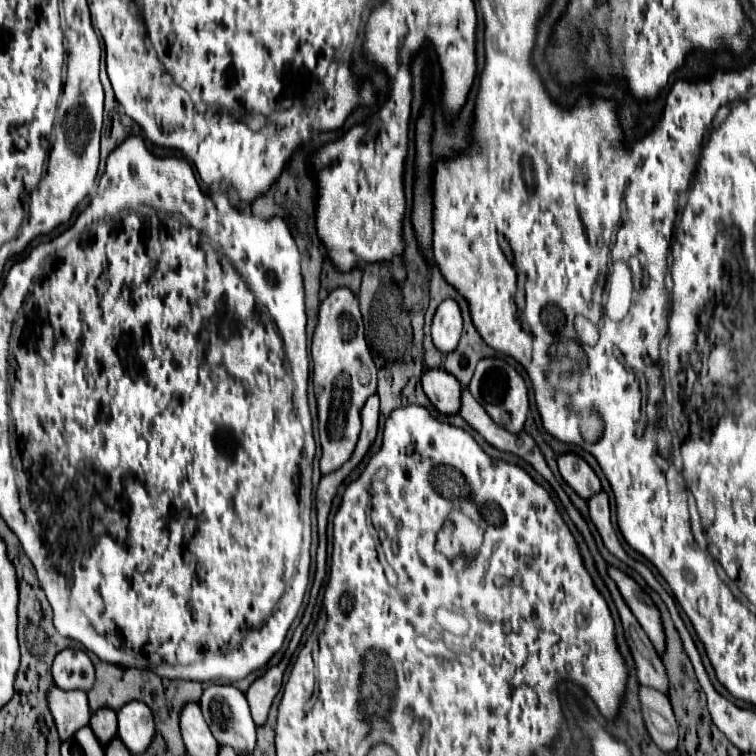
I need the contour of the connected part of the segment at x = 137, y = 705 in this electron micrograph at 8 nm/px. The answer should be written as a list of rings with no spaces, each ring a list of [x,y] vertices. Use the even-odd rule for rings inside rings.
[[[133,700],[117,712],[117,718],[119,738],[123,740],[123,744],[131,754],[143,754],[151,746],[151,740],[157,732],[151,708],[141,700]]]

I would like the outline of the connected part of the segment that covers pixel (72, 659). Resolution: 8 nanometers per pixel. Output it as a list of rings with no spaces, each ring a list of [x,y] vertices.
[[[61,650],[53,660],[53,680],[61,690],[91,690],[95,684],[95,668],[83,650]]]

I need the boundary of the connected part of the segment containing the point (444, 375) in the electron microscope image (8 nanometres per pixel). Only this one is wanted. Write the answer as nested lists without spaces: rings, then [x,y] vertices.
[[[425,370],[421,378],[423,390],[441,414],[457,414],[461,408],[461,384],[447,370]]]

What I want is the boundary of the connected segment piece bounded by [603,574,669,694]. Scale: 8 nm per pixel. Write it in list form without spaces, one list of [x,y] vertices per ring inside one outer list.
[[[607,574],[603,576],[603,580],[605,580],[607,588],[611,590],[611,596],[617,604],[617,610],[619,610],[619,616],[621,616],[621,622],[623,622],[623,628],[625,628],[625,636],[627,636],[627,642],[631,646],[631,652],[633,652],[633,658],[635,658],[635,664],[637,664],[639,682],[643,686],[659,690],[661,694],[669,694],[667,670],[665,670],[661,656],[655,652],[645,630],[641,628],[641,624],[637,622],[637,618],[633,616],[633,612],[629,610],[625,600],[621,598],[617,584]]]

